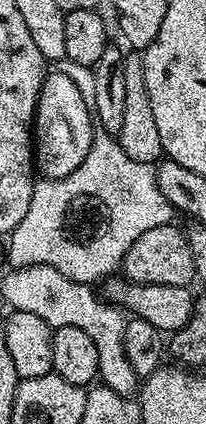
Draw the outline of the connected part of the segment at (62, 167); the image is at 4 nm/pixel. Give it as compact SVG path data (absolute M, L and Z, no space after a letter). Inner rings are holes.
M51 69L44 74L35 106L33 124L33 162L38 174L45 179L69 177L89 153L97 123L89 100L81 97L81 89L65 73Z

